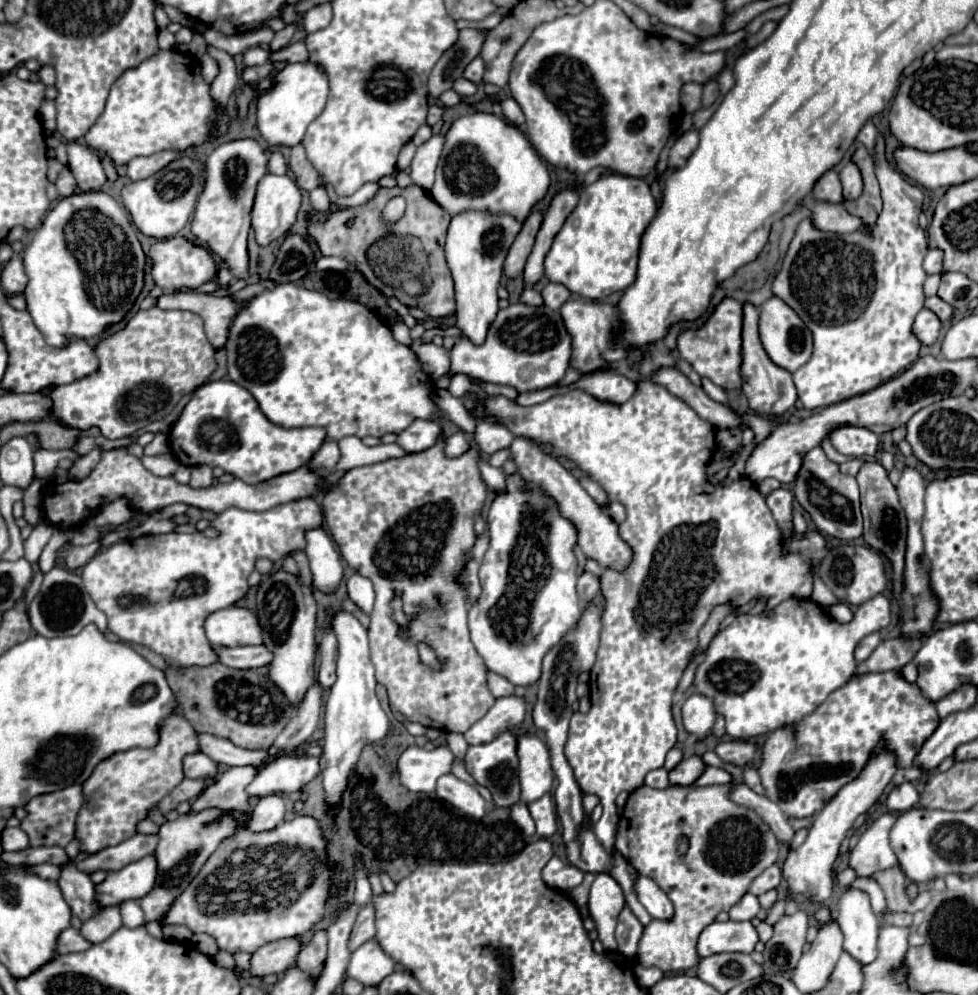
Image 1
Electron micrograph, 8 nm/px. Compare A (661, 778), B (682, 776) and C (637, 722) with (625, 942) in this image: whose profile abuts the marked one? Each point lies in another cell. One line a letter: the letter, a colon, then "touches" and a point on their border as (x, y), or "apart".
A: apart
B: apart
C: touches (634, 915)

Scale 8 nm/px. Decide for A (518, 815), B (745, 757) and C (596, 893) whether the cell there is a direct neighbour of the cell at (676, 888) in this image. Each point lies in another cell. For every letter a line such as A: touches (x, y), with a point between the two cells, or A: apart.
A: apart
B: apart
C: apart

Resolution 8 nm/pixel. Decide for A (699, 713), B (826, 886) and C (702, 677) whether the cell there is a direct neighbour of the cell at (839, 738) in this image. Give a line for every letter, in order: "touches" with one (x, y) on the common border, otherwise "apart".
A: apart
B: touches (862, 770)
C: touches (811, 711)

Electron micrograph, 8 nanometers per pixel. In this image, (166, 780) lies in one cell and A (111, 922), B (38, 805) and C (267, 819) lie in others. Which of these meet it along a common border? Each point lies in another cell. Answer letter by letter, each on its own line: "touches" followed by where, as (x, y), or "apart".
A: apart
B: touches (78, 810)
C: apart

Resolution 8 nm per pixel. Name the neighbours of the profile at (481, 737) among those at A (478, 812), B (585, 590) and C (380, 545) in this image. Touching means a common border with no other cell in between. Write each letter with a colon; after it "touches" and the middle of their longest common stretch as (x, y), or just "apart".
A: apart
B: apart
C: touches (481, 717)

